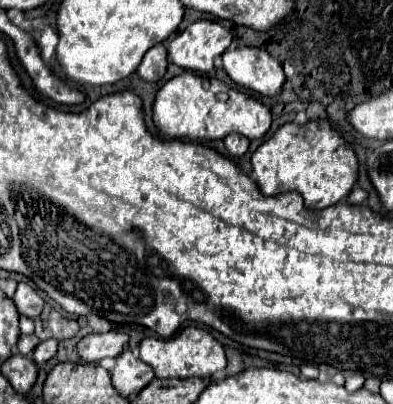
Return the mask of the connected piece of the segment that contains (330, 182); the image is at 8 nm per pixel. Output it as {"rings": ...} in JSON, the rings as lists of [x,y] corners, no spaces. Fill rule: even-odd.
{"rings":[[[316,119],[316,123],[310,121],[306,125],[282,125],[252,155],[252,169],[264,195],[298,191],[304,197],[306,209],[320,211],[348,197],[358,179],[358,157],[326,119]]]}

